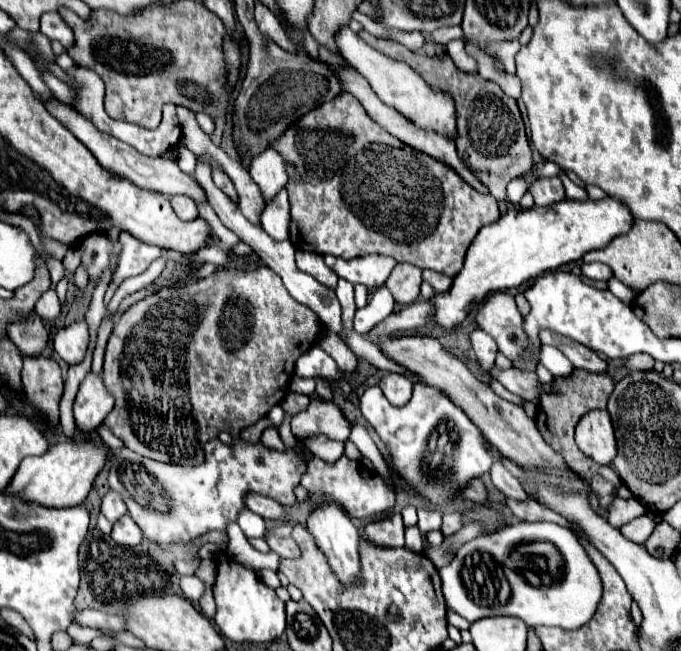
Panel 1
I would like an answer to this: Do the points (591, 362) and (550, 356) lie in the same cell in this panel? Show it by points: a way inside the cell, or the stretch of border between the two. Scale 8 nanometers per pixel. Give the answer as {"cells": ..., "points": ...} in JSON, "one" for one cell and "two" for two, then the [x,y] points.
{"cells":"two","points":[[540,345],[557,347],[576,368]]}

